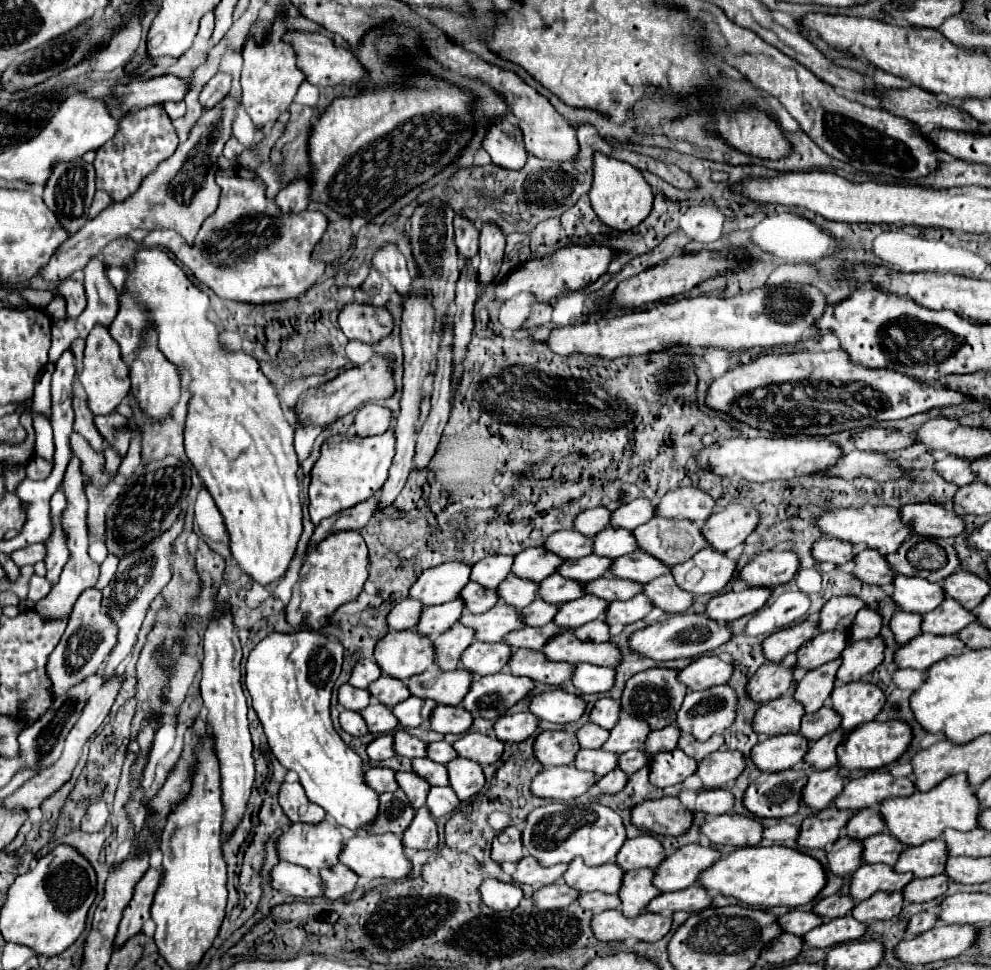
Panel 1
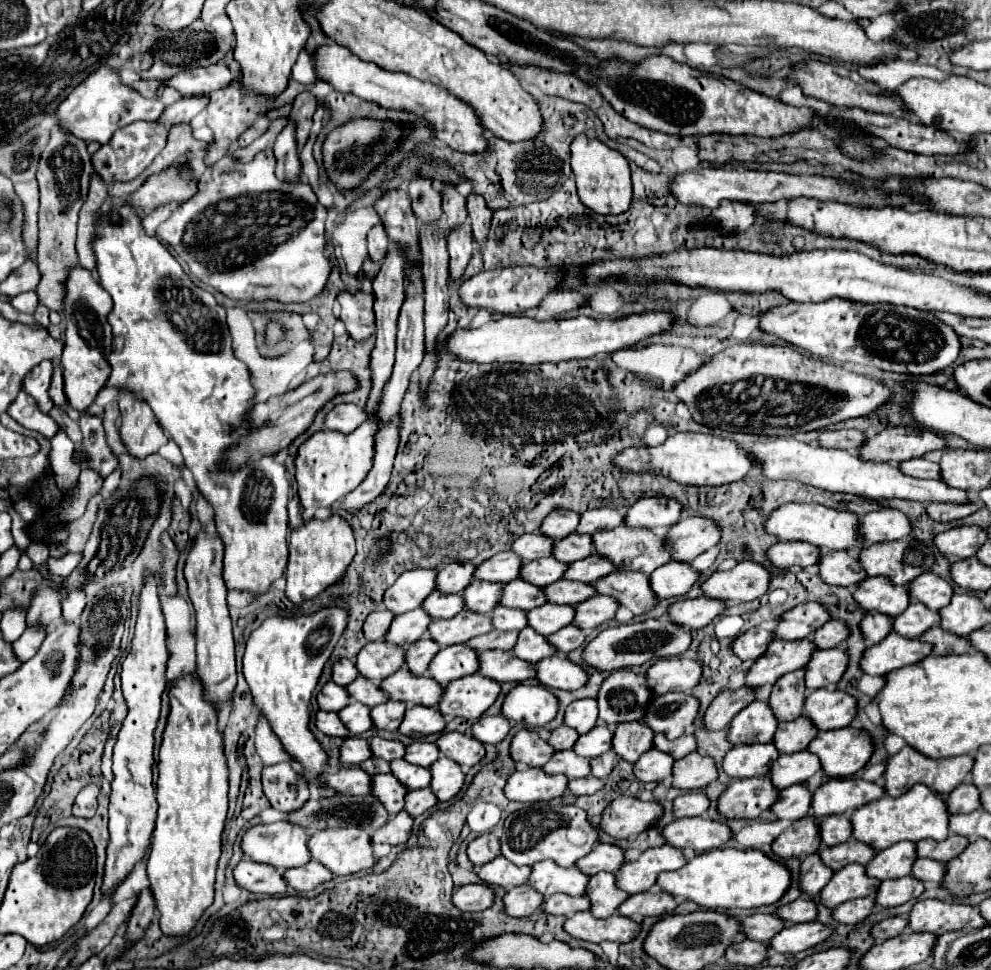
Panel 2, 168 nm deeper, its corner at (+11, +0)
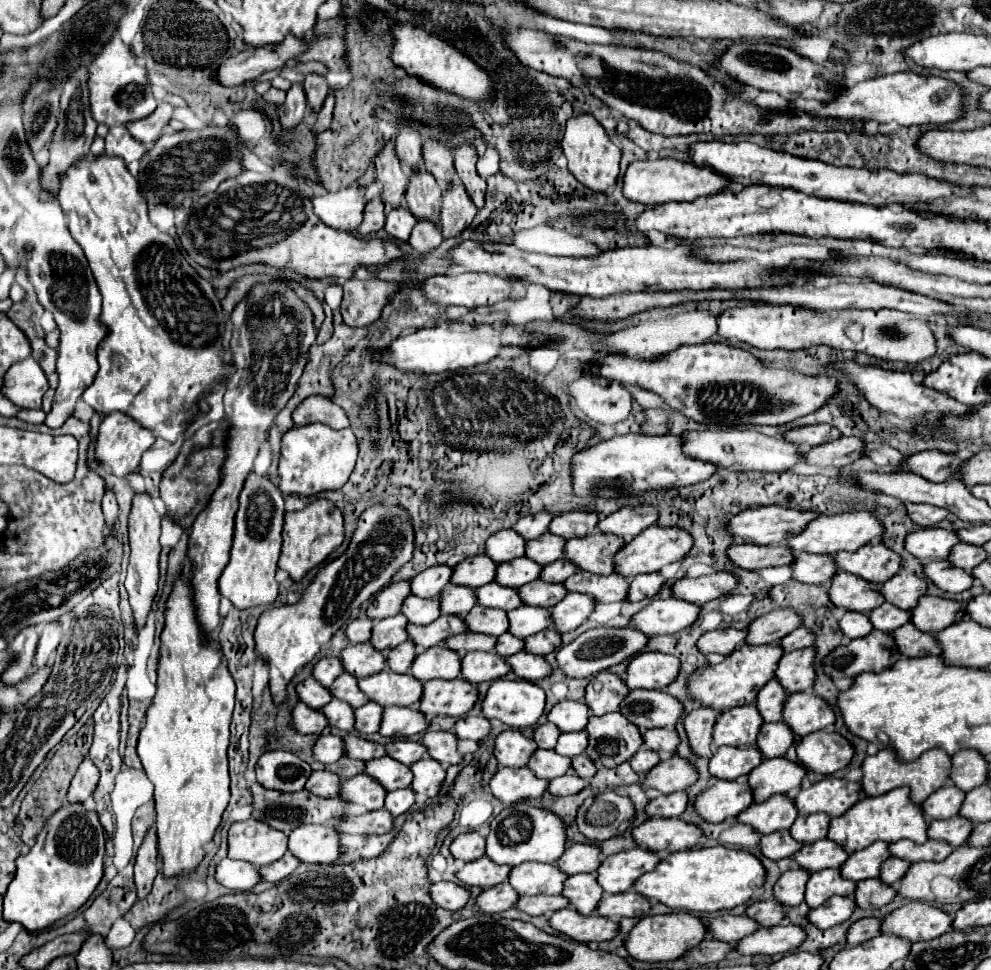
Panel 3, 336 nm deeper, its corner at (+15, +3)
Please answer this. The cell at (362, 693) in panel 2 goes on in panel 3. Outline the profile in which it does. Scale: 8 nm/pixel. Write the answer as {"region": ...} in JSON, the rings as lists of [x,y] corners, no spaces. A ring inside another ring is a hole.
{"region":[[[348,672],[340,674],[332,682],[330,692],[332,692],[334,698],[352,704],[352,708],[360,708],[360,706],[364,706],[368,702],[368,696],[364,696],[364,692],[360,692],[360,688],[358,688],[358,678],[350,676]]]}

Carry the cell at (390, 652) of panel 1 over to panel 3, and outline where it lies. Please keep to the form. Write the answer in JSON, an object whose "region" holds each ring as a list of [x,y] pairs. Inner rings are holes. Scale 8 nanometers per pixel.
{"region":[[[370,642],[350,644],[342,650],[340,656],[342,656],[342,664],[344,664],[346,672],[356,678],[366,678],[366,676],[372,676],[386,668],[384,654],[378,652],[376,648],[372,648]]]}

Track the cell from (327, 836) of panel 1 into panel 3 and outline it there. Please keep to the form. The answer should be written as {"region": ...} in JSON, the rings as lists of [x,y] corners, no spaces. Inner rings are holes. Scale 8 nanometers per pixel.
{"region":[[[260,820],[234,822],[228,830],[228,858],[266,866],[288,850],[288,836]]]}

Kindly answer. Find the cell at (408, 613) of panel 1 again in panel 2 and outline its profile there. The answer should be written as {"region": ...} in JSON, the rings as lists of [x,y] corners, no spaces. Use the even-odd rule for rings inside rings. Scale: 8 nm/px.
{"region":[[[386,609],[370,613],[364,621],[364,627],[362,627],[366,641],[382,641],[390,623],[392,623],[392,619],[394,619],[394,615],[388,613]]]}

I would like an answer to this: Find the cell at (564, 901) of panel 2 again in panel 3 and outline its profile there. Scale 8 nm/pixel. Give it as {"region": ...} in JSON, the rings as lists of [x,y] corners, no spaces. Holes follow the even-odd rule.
{"region":[[[540,894],[540,896],[522,896],[516,904],[518,910],[530,914],[530,916],[542,916],[542,914],[552,914],[556,910],[568,908],[568,898],[564,896],[548,896],[548,894]]]}

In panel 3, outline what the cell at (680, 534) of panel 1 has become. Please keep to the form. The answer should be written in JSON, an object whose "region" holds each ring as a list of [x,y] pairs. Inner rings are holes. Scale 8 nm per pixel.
{"region":[[[596,530],[584,538],[568,540],[566,558],[586,572],[608,576],[614,572],[614,556],[624,548],[624,544],[624,538]]]}

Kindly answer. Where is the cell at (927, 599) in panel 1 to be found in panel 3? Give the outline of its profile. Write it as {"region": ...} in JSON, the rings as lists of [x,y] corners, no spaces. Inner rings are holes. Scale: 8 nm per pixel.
{"region":[[[836,572],[830,582],[828,594],[838,608],[856,610],[862,614],[868,614],[872,612],[872,608],[884,604],[884,596],[878,584],[860,580],[860,576],[852,576],[850,572]]]}

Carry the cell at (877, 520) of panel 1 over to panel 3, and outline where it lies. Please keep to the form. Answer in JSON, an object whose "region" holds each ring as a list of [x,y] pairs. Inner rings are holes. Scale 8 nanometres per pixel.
{"region":[[[780,504],[748,508],[728,522],[728,532],[734,538],[748,538],[756,544],[778,546],[788,536],[804,532],[808,522],[818,518],[820,512],[786,508]]]}

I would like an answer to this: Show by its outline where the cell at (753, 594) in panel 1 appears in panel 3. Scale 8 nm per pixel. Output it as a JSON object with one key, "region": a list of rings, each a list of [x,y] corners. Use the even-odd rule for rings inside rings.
{"region":[[[674,596],[666,600],[652,600],[630,620],[630,626],[642,630],[648,636],[674,634],[692,626],[700,610],[700,606]]]}

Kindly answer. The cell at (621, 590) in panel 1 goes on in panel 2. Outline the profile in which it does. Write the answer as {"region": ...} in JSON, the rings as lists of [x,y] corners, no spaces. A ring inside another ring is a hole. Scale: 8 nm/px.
{"region":[[[558,579],[556,583],[550,583],[548,587],[544,587],[542,591],[548,603],[554,603],[554,605],[574,605],[574,603],[586,601],[596,593],[592,585],[568,581],[568,579]]]}

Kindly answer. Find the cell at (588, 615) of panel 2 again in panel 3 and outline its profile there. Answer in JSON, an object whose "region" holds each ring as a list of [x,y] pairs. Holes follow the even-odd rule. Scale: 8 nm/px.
{"region":[[[570,592],[550,610],[554,628],[562,634],[576,630],[580,624],[586,622],[586,618],[594,612],[594,608],[596,608],[596,600],[592,600],[592,596]]]}

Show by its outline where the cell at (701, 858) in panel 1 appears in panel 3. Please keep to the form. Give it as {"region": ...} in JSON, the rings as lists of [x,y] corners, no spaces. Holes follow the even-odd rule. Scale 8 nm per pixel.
{"region":[[[632,848],[626,852],[612,854],[598,868],[600,886],[608,894],[628,892],[634,886],[634,882],[642,874],[654,870],[658,862],[660,858],[656,856],[656,852],[648,848]]]}

